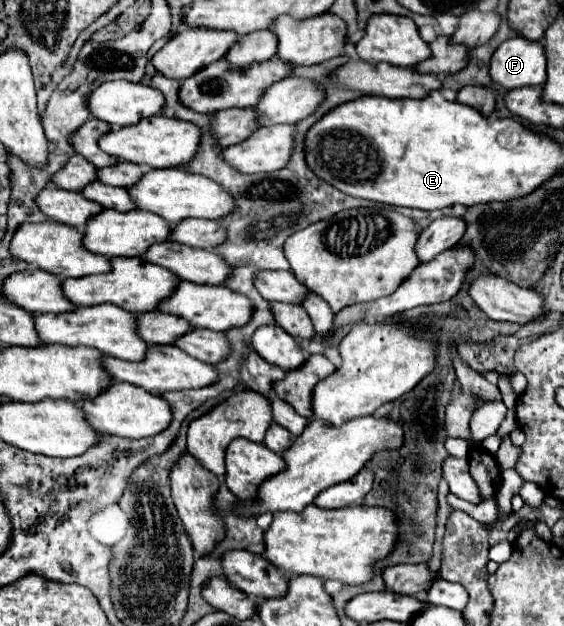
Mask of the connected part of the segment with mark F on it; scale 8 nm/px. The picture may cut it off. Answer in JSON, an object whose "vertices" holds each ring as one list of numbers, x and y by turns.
{"vertices":[[525,37,507,39,493,53,489,73,505,89,543,85,547,81,545,47]]}

